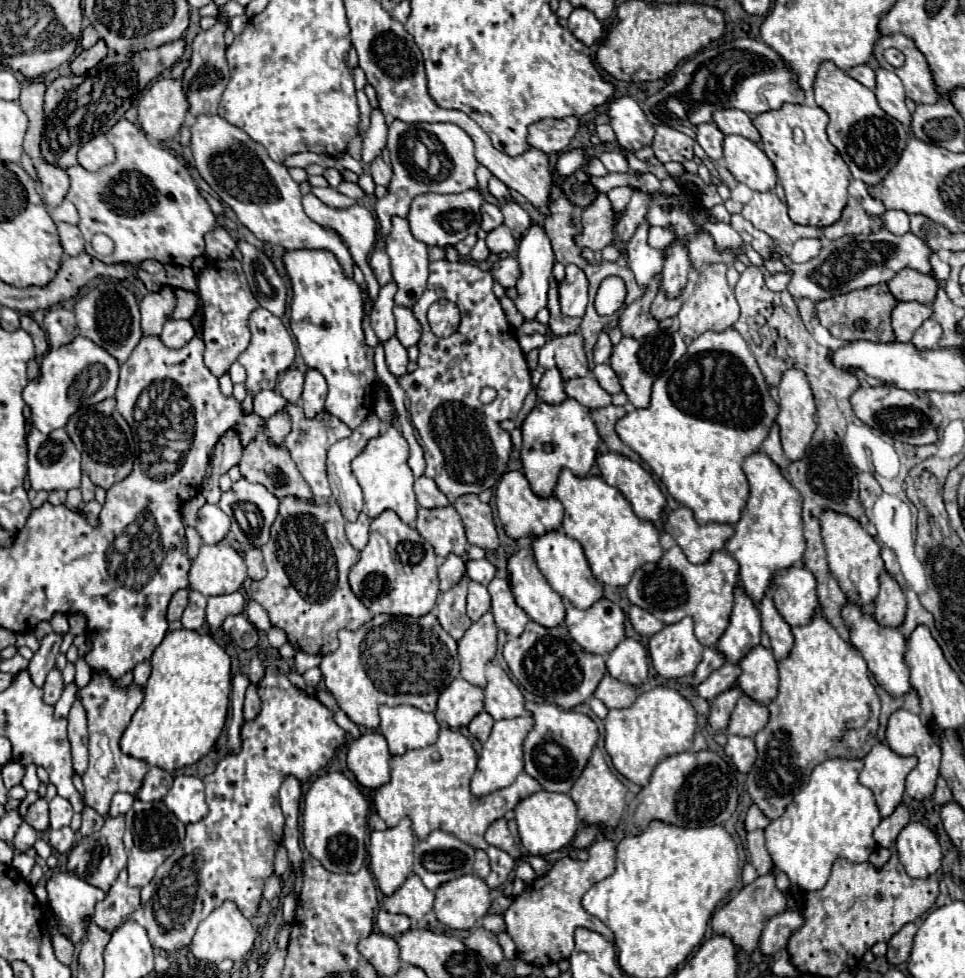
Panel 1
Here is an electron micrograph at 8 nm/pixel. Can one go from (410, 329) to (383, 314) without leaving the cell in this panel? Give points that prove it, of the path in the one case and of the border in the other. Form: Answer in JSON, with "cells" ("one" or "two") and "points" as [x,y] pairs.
{"cells":"two","points":[[394,337],[394,335],[396,334],[396,320],[394,317],[394,307],[396,305]]}

